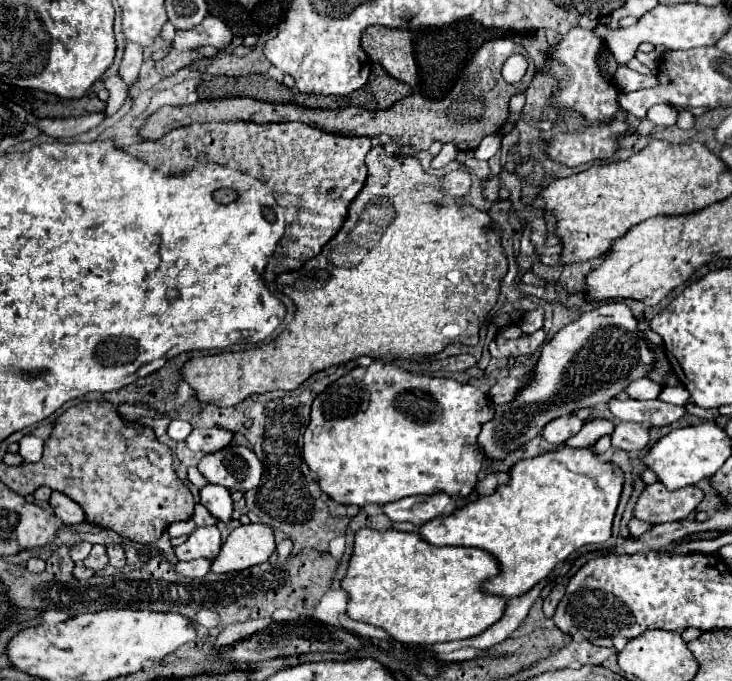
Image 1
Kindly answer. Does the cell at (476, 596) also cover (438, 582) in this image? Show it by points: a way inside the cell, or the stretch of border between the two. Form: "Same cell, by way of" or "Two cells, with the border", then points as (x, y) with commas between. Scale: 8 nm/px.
Same cell, by way of (464, 606), (451, 605)

